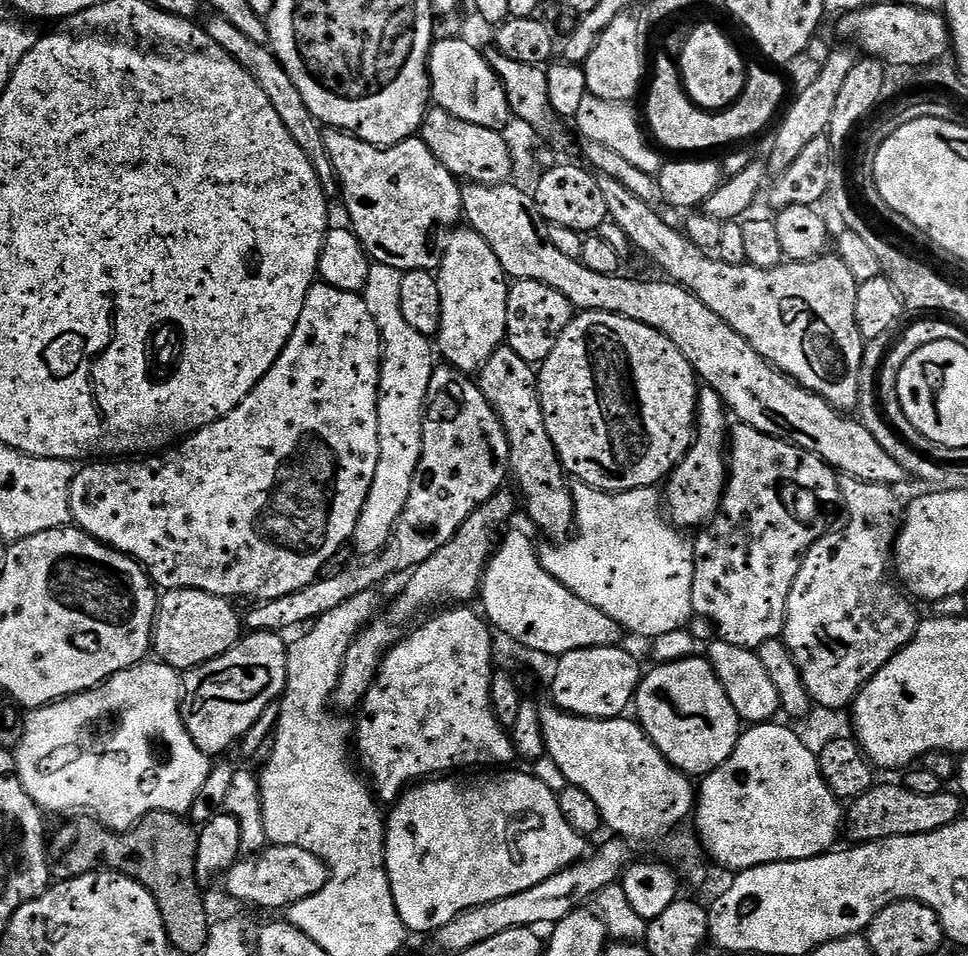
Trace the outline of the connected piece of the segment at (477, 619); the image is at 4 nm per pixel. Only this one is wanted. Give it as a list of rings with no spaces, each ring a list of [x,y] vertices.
[[[472,606],[445,607],[421,628],[413,627],[380,661],[376,681],[358,709],[360,721],[356,728],[354,724],[354,752],[360,755],[359,767],[381,805],[395,804],[401,792],[417,782],[456,774],[459,768],[480,770],[483,764],[508,766],[517,759],[509,729],[501,726],[492,709],[493,633],[485,617],[468,607]]]

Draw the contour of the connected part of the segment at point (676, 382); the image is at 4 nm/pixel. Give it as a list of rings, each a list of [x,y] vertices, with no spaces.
[[[580,312],[573,315],[570,326],[558,338],[558,346],[539,365],[540,377],[540,401],[542,402],[542,414],[546,418],[546,430],[550,430],[550,442],[560,455],[560,461],[564,464],[564,471],[569,477],[575,478],[581,484],[589,484],[592,488],[600,488],[603,492],[629,492],[639,488],[655,488],[661,482],[667,481],[675,470],[676,465],[684,459],[684,455],[692,446],[694,433],[698,427],[698,377],[696,371],[686,362],[682,350],[670,342],[658,330],[646,326],[642,322],[634,322],[630,318],[622,318],[618,314],[609,312]]]

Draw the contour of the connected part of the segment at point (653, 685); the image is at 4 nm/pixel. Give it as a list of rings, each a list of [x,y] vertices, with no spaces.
[[[693,654],[685,660],[659,663],[636,689],[634,716],[668,763],[689,778],[703,778],[722,766],[740,741],[742,721],[706,658]]]

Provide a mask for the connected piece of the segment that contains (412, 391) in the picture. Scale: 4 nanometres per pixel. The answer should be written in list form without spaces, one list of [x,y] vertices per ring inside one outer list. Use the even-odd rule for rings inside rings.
[[[373,262],[370,266],[370,278],[366,278],[366,286],[362,293],[366,302],[366,310],[370,310],[370,318],[374,318],[374,322],[380,331],[380,342],[382,345],[382,355],[380,358],[380,397],[378,398],[378,450],[380,457],[378,458],[378,470],[374,470],[374,482],[370,486],[370,494],[366,498],[366,502],[360,511],[360,517],[356,523],[356,533],[351,538],[351,543],[356,544],[356,548],[361,552],[361,557],[371,558],[377,552],[381,552],[388,545],[388,540],[392,537],[392,531],[396,524],[400,521],[400,515],[404,512],[404,507],[408,502],[408,495],[412,489],[412,485],[416,483],[416,471],[418,470],[418,462],[422,458],[422,442],[423,442],[423,422],[425,420],[425,404],[427,402],[427,390],[430,386],[432,372],[438,367],[438,356],[434,351],[434,344],[431,339],[422,334],[418,334],[418,330],[414,330],[414,326],[410,326],[410,322],[406,322],[406,317],[402,315],[402,278],[403,272],[394,270],[394,266],[386,266]]]

